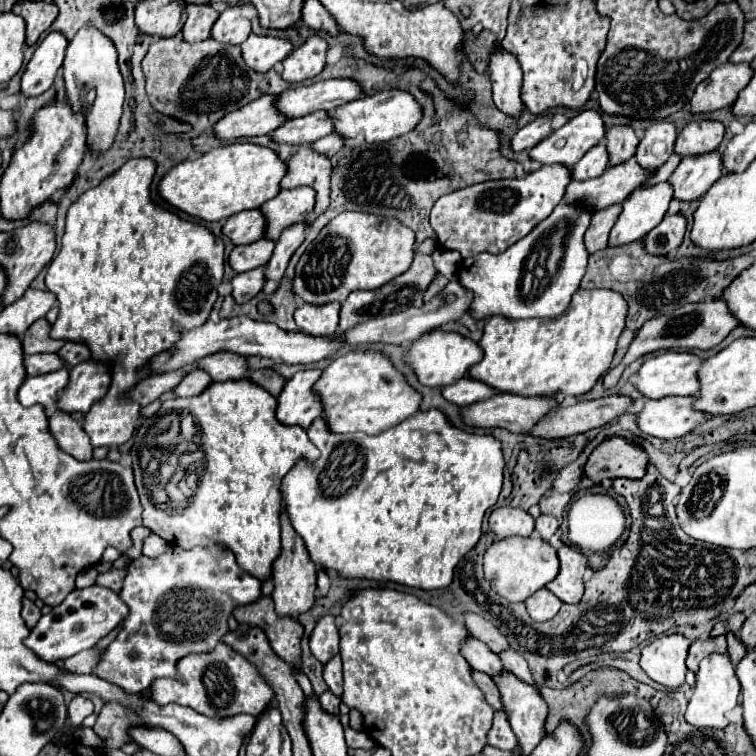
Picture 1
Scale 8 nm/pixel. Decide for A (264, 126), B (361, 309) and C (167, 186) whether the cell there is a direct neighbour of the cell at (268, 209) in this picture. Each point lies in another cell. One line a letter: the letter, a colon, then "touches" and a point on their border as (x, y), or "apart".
A: apart
B: apart
C: touches (270, 199)

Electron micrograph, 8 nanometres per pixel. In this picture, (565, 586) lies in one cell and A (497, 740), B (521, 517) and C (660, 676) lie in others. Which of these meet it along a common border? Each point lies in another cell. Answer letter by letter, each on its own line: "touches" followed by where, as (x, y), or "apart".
A: apart
B: apart
C: apart

